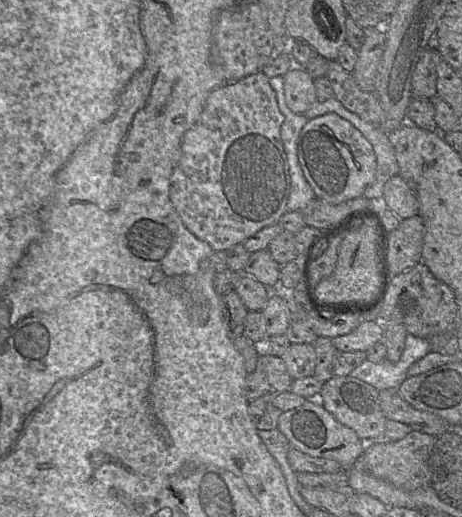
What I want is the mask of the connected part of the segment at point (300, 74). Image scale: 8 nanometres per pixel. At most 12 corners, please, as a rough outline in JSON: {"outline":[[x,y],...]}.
{"outline":[[304,68],[283,79],[288,108],[304,114],[317,101],[314,79]]}

